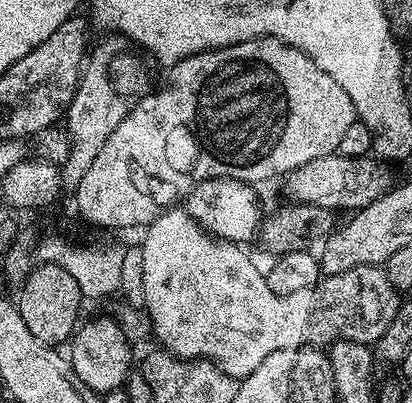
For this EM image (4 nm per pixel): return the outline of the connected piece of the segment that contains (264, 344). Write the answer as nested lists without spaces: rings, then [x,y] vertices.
[[[172,206],[157,219],[152,220],[146,225],[145,231],[142,233],[143,241],[141,247],[144,256],[144,302],[145,312],[151,322],[151,332],[160,340],[162,347],[170,352],[172,356],[180,360],[210,360],[214,362],[219,369],[225,374],[242,378],[253,374],[253,370],[257,370],[257,366],[261,366],[261,362],[265,362],[265,358],[269,358],[269,354],[273,354],[277,350],[285,350],[286,348],[301,348],[304,346],[327,346],[332,342],[346,338],[358,341],[361,334],[366,331],[363,326],[363,316],[359,316],[360,312],[355,312],[355,308],[361,308],[361,298],[363,296],[383,296],[383,292],[379,292],[379,288],[371,288],[371,292],[367,292],[367,288],[363,288],[362,292],[350,292],[345,300],[335,300],[335,292],[343,292],[343,288],[331,288],[331,284],[327,284],[327,288],[319,288],[319,292],[299,292],[296,290],[293,294],[273,294],[273,290],[269,290],[267,278],[264,269],[258,268],[251,261],[251,256],[246,251],[244,245],[234,244],[228,240],[221,240],[217,236],[212,236],[210,232],[206,232],[194,218],[188,214],[186,207]]]

